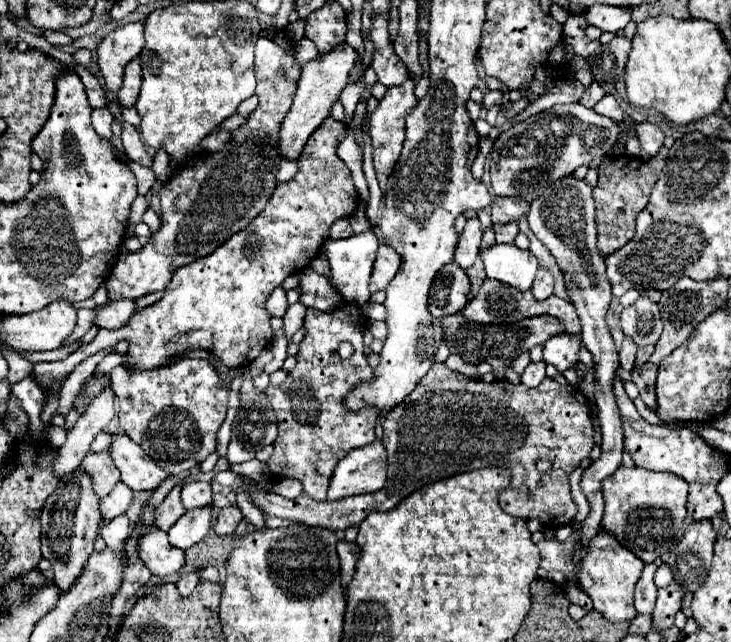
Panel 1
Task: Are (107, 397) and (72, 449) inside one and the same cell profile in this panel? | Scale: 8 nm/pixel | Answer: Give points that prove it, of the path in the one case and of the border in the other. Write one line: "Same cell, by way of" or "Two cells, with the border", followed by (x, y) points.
Same cell, by way of (96, 423)

